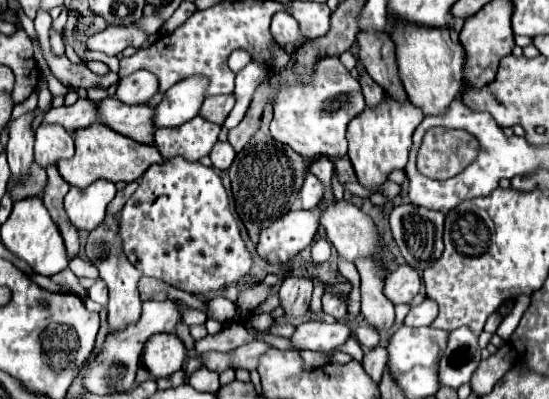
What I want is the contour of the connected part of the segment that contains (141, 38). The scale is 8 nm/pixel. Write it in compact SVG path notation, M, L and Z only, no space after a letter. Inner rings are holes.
M136 23L132 25L108 25L102 33L88 39L90 51L102 51L106 55L120 55L126 47L142 47L148 33L144 33Z

